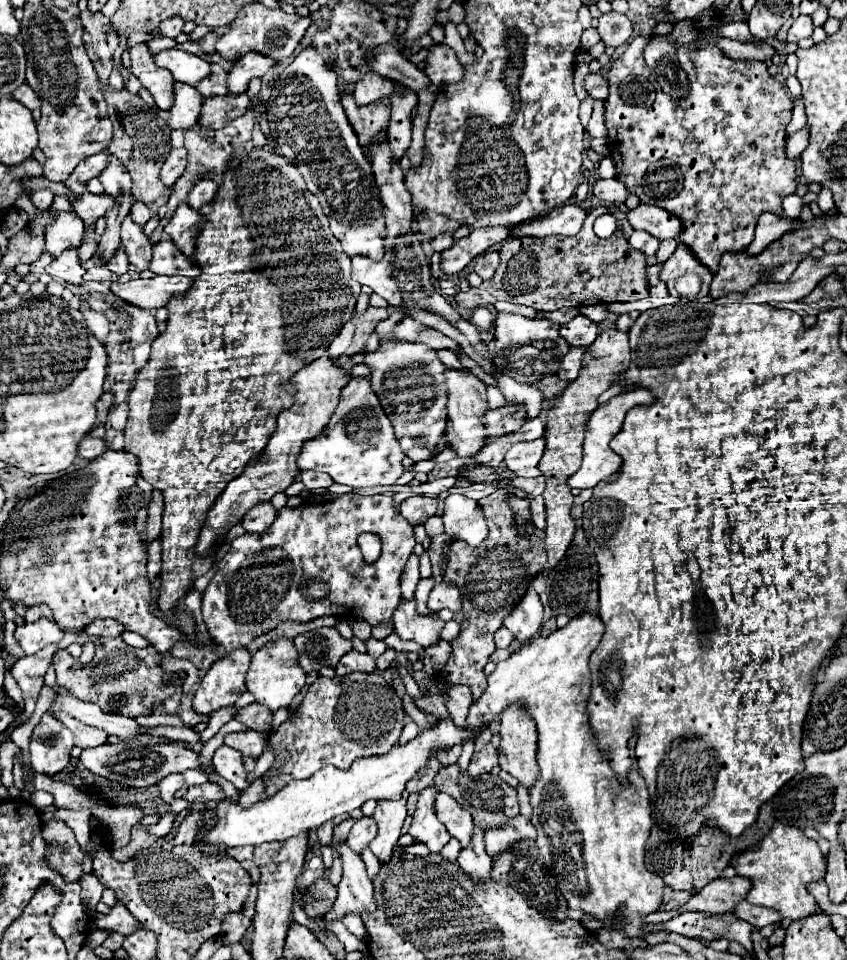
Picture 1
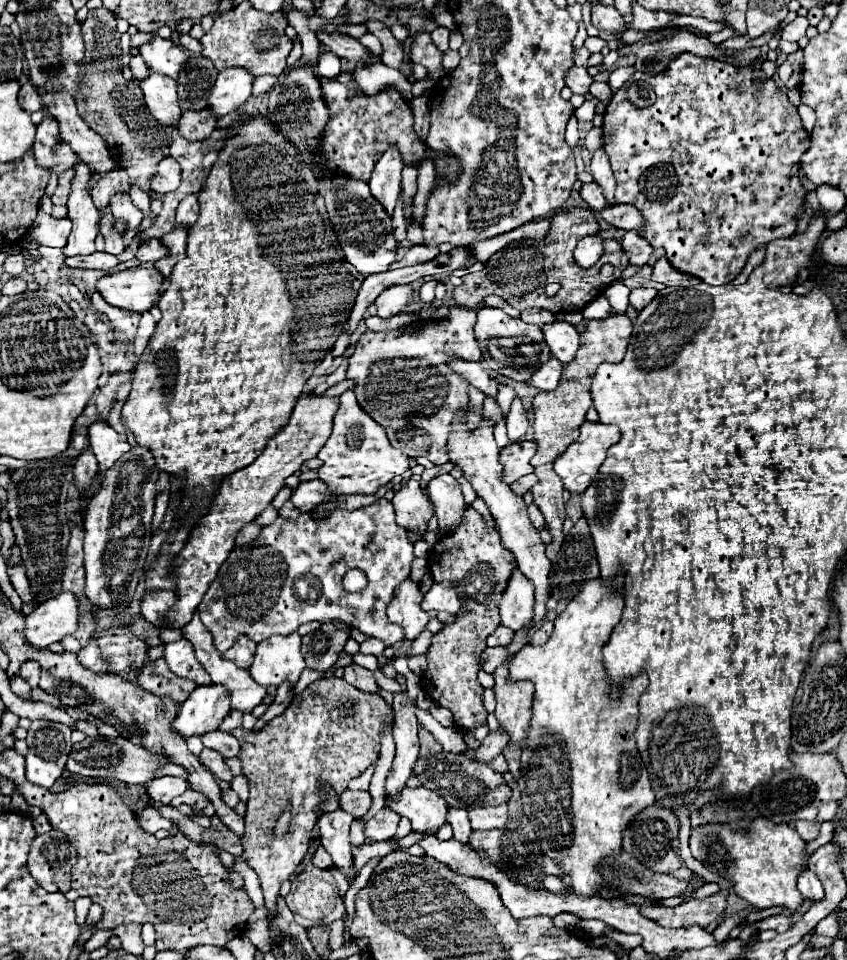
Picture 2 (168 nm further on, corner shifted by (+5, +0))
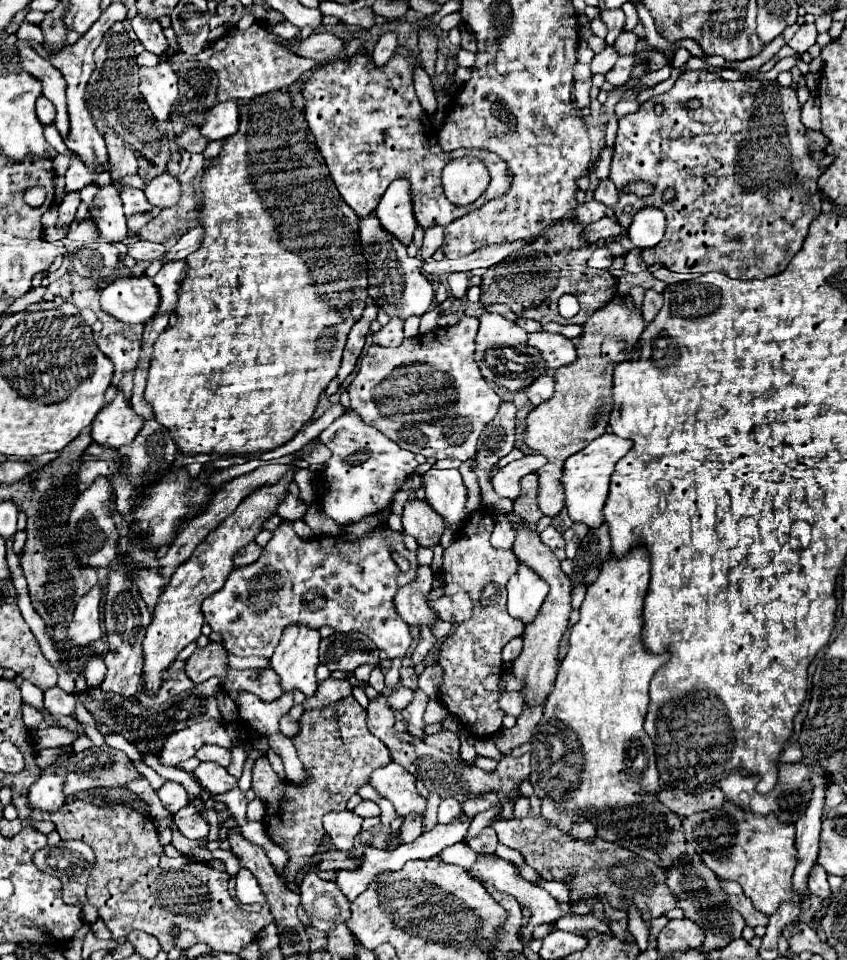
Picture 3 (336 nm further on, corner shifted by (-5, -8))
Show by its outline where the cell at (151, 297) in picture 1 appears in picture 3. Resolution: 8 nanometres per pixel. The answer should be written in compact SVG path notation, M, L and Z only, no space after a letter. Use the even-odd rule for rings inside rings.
M119 277L101 293L101 309L125 323L147 323L161 303L155 283L145 277Z

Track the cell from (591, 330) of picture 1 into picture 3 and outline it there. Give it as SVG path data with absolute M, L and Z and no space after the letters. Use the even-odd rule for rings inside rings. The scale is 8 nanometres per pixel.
M531 333L529 345L537 347L543 353L549 369L559 369L577 361L577 349L571 339L555 333Z

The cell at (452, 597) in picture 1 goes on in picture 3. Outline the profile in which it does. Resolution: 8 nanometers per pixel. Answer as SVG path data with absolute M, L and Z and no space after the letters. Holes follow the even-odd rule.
M459 591L455 595L443 595L437 601L431 601L431 607L439 613L443 621L449 623L463 623L471 617L471 599L465 591Z

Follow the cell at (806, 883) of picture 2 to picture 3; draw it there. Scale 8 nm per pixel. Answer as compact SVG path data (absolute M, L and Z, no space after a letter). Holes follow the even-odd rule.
M815 865L809 875L809 891L821 899L829 899L831 889L827 883L827 871L821 865Z

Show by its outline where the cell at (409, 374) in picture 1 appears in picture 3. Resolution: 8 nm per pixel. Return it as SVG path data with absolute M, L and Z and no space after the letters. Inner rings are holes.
M463 317L457 325L453 327L439 327L439 329L433 329L431 333L427 335L419 335L419 337L413 337L413 339L405 339L399 347L381 347L381 345L371 345L367 355L361 359L361 365L359 365L359 371L355 375L355 379L351 381L349 385L349 395L351 395L351 409L357 411L361 415L361 419L379 429L385 437L389 437L391 441L395 441L397 445L401 445L401 449L407 449L415 455L423 455L425 459L459 459L459 461L467 461L475 455L477 451L477 439L481 435L481 431L485 429L485 425L495 417L497 409L499 409L499 403L501 403L501 397L495 393L495 389L485 381L485 377L481 375L481 369L475 361L475 353L455 353L455 351L475 351L475 335L477 335L477 329L479 329L479 319L477 317Z

